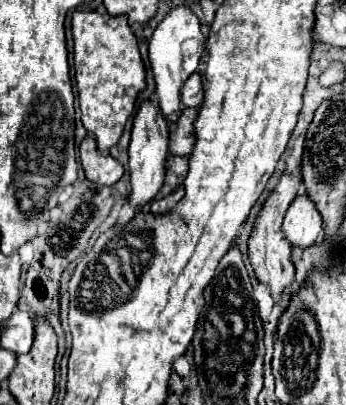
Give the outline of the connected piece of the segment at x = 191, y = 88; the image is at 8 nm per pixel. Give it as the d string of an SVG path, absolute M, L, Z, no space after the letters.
M194 72L194 76L190 76L190 80L186 80L186 84L182 88L182 104L198 108L202 104L202 100L204 100L202 78L198 72Z

